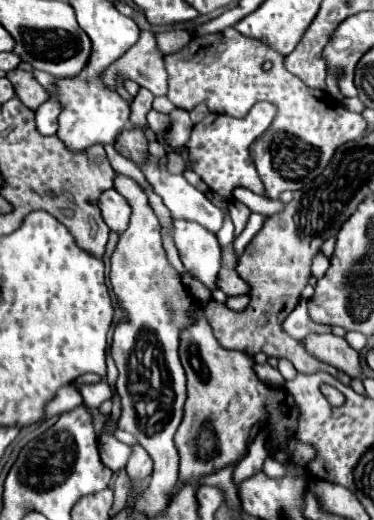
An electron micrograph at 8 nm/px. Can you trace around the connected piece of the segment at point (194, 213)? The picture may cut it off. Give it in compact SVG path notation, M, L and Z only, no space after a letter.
M148 156L148 166L140 166L140 170L146 176L148 184L152 186L152 190L160 196L164 205L169 209L174 220L184 219L196 222L196 224L204 226L206 230L212 230L214 234L222 228L224 212L220 208L216 208L200 190L196 190L192 184L188 184L188 180L182 174L170 174L168 168L166 168L166 164L162 164L154 156Z

